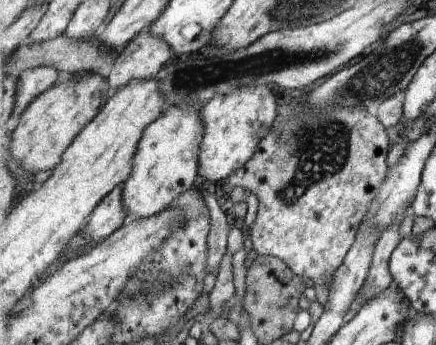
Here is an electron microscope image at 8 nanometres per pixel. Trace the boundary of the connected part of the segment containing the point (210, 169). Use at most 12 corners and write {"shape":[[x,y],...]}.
{"shape":[[270,86],[204,105],[200,181],[244,168],[277,122]]}

